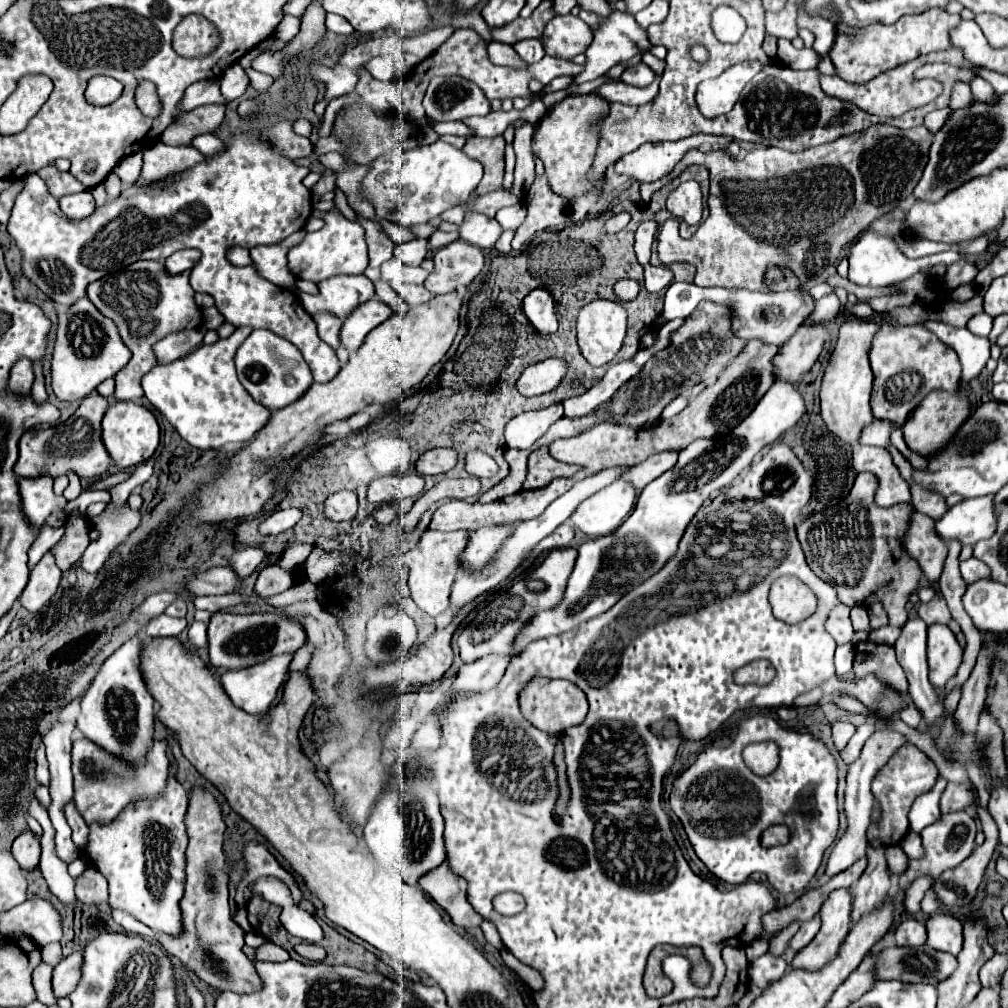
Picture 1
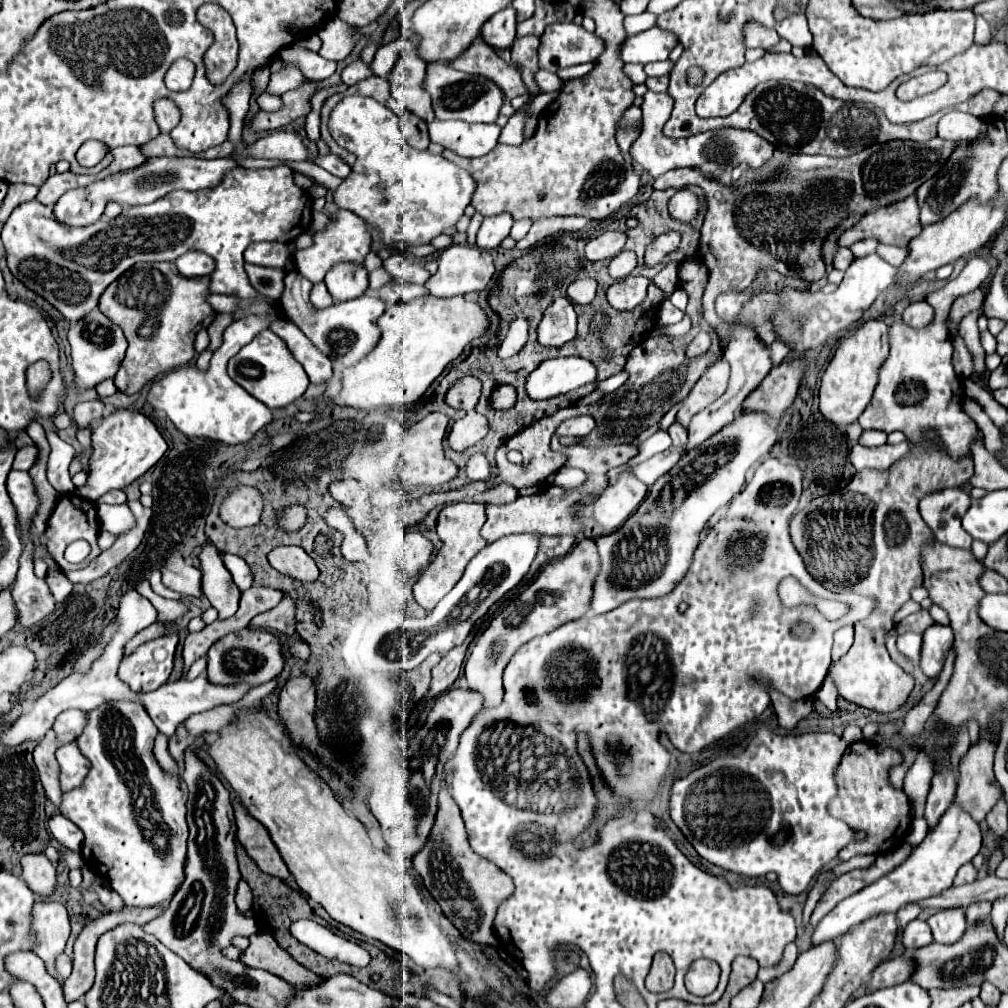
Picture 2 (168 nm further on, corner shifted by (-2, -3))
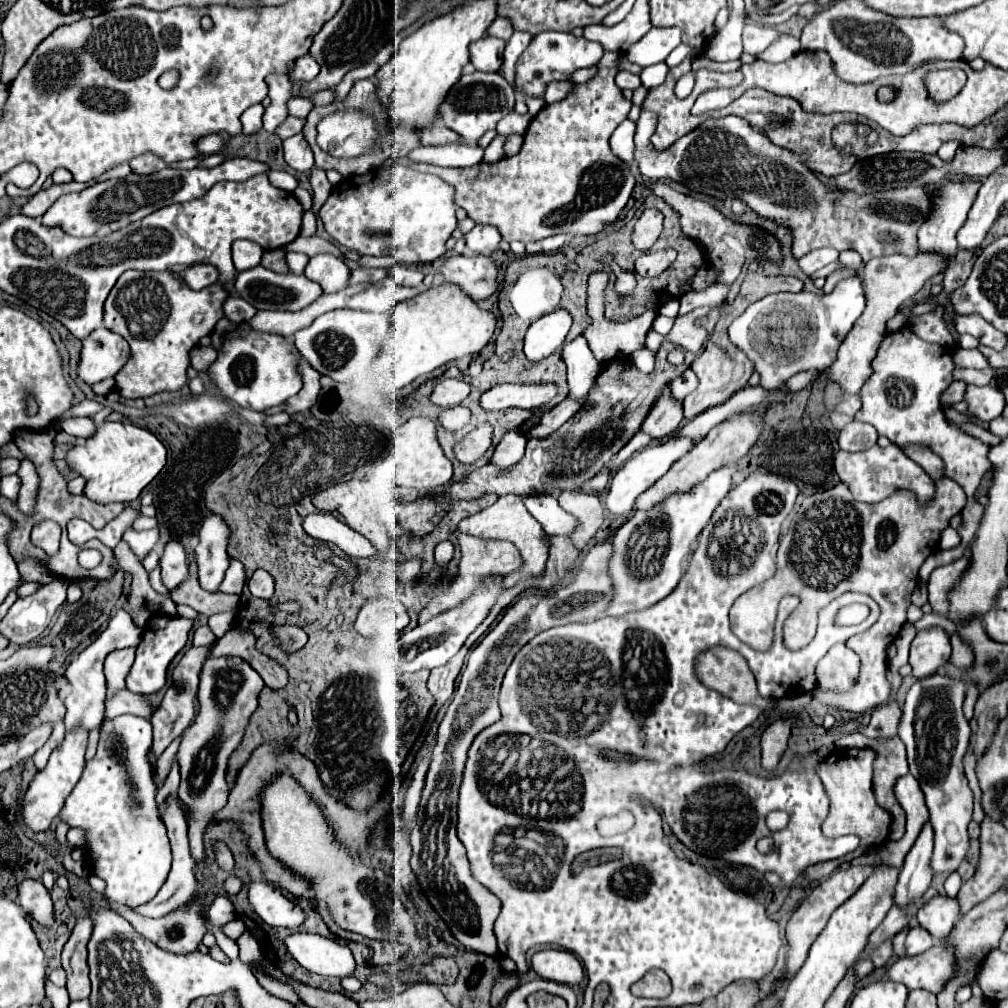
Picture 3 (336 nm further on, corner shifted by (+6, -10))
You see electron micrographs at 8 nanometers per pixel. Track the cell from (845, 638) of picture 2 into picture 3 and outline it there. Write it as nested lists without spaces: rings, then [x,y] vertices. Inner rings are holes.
[[[836,644],[816,666],[816,680],[820,690],[848,692],[856,686],[860,670],[860,658],[844,644]]]

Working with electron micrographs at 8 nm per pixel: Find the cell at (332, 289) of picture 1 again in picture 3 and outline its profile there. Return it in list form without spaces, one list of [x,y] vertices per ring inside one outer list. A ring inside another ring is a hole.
[[[318,254],[310,258],[304,274],[306,278],[318,282],[326,294],[330,294],[342,290],[348,284],[350,268],[332,254]]]

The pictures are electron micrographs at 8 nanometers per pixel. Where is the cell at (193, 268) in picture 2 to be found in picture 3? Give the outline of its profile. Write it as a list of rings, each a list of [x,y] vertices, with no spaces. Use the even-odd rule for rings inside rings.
[[[196,264],[196,266],[190,266],[186,272],[184,272],[184,280],[190,288],[194,290],[202,290],[210,284],[216,284],[220,278],[220,272],[216,266],[212,264]]]

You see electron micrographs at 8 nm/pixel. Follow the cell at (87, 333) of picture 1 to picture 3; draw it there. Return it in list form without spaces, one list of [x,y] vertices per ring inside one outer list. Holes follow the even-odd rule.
[[[100,326],[88,338],[84,338],[82,360],[78,374],[86,384],[96,384],[104,378],[116,376],[130,358],[130,346],[120,336]]]

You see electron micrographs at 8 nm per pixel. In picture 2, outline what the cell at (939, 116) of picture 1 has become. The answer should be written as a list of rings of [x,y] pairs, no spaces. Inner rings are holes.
[[[948,111],[938,121],[938,137],[958,141],[958,139],[972,139],[974,135],[982,133],[984,123],[978,117],[962,111]]]

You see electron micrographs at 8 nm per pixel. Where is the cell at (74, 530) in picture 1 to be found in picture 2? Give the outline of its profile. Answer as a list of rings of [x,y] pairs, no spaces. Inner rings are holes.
[[[114,489],[114,491],[108,491],[102,499],[94,501],[94,503],[86,503],[86,499],[80,499],[78,495],[64,495],[64,497],[60,497],[60,501],[58,501],[54,513],[52,513],[52,517],[48,519],[48,529],[46,529],[46,537],[48,537],[46,547],[48,547],[48,553],[56,555],[56,565],[58,565],[60,569],[72,571],[72,569],[82,567],[82,565],[72,565],[72,563],[68,563],[68,561],[64,559],[64,549],[66,549],[72,541],[76,541],[76,539],[88,539],[88,543],[90,543],[90,547],[92,547],[88,561],[92,561],[92,559],[100,553],[100,549],[98,549],[98,545],[96,545],[96,535],[98,535],[96,505],[98,505],[98,503],[126,503],[126,495],[124,495],[124,491]]]

